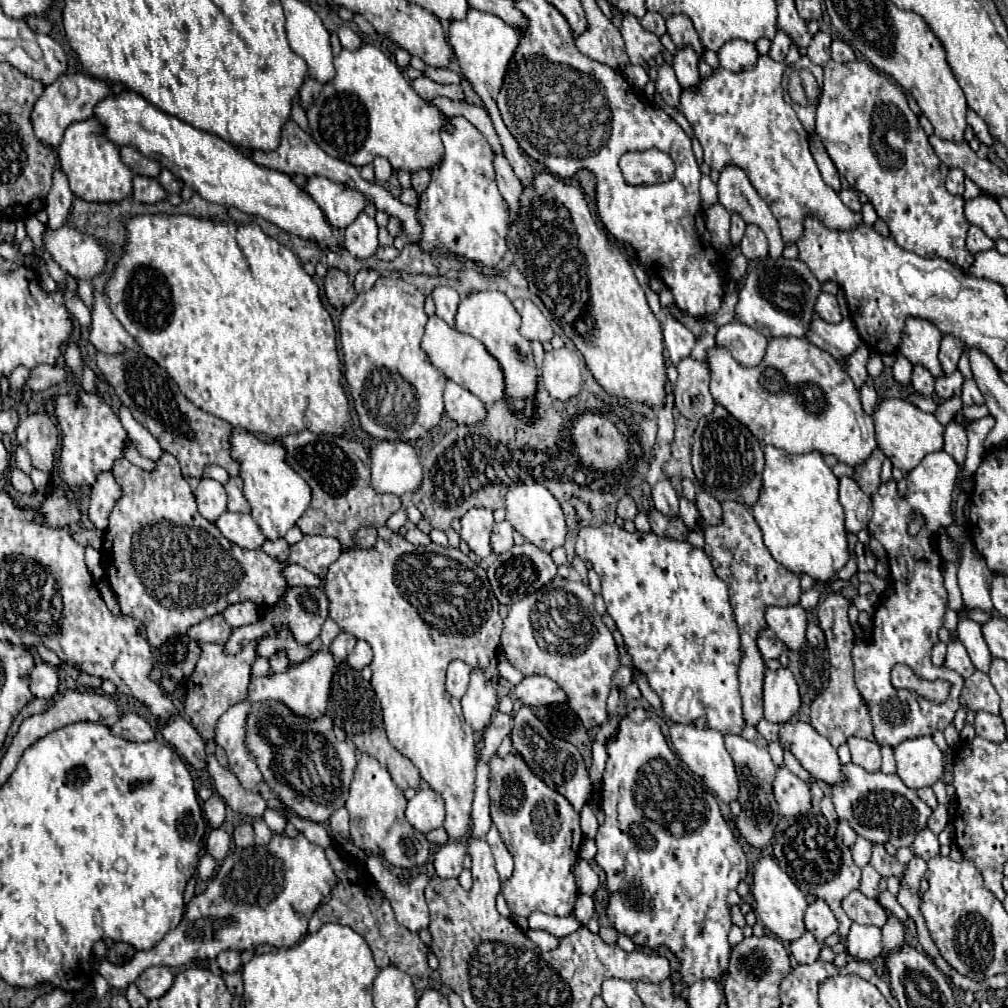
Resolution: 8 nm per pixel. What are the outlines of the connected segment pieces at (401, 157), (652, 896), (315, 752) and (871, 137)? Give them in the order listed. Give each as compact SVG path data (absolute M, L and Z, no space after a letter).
M363 44L353 52L343 48L339 52L339 56L335 56L333 62L335 62L335 70L337 70L335 78L323 86L321 96L307 108L311 136L323 152L327 152L333 158L345 160L357 168L369 164L375 156L383 156L391 162L391 166L395 170L405 168L407 172L431 168L439 162L439 158L443 154L439 128L445 124L447 116L443 116L435 106L427 104L427 100L419 98L413 92L407 76L397 68L395 62L391 62L373 44Z
M627 716L621 718L617 734L607 742L607 752L609 758L601 790L605 822L599 826L595 838L595 860L607 874L607 916L617 932L629 934L635 944L649 948L661 944L669 946L669 950L681 958L685 986L703 978L719 978L721 972L727 970L731 952L727 942L731 916L725 898L747 876L747 856L721 816L717 800L691 776L681 760L675 758L653 720L635 724Z
M269 700L267 706L265 702L257 702L247 716L245 748L277 800L299 818L321 824L333 810L345 804L357 756L347 742L335 738L329 716L309 720L297 716L281 702Z
M829 60L825 64L825 80L821 90L821 100L817 106L817 122L815 132L821 136L825 150L839 174L847 180L847 184L863 192L873 204L877 216L887 222L891 230L891 238L909 252L927 258L943 258L949 260L961 272L969 272L973 264L973 254L965 246L965 236L969 230L969 222L963 214L965 200L961 196L953 196L945 190L945 176L949 168L937 160L933 148L929 148L929 138L923 132L919 118L909 108L909 102L903 90L883 72L875 70L871 64L853 60L845 64L837 64Z

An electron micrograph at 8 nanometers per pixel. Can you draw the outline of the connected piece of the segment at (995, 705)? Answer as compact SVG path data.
M975 670L969 678L965 678L965 688L961 692L961 704L979 712L999 714L999 696L985 672Z

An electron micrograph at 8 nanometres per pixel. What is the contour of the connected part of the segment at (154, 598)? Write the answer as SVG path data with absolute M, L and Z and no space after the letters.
M163 452L155 472L145 472L133 466L125 458L117 460L117 464L119 464L117 470L113 466L111 474L115 476L117 484L123 488L123 496L119 498L119 502L115 504L109 516L109 526L105 530L105 540L101 548L103 564L105 564L109 584L121 606L121 612L127 616L135 616L145 624L147 640L155 648L159 648L167 638L187 632L193 624L199 624L201 620L213 614L221 614L231 604L251 600L259 608L275 606L289 588L283 576L283 570L289 564L299 564L303 568L309 568L309 572L323 578L327 568L343 552L341 542L333 536L303 536L301 542L289 548L289 558L283 562L267 556L263 550L239 548L237 544L229 542L213 522L205 520L197 512L195 496L187 480L181 476L179 462L171 454Z

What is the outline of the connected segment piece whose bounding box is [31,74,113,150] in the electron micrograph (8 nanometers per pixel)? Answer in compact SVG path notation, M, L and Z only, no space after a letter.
M63 74L57 82L47 86L43 96L35 102L35 108L33 108L33 114L31 114L35 136L41 142L49 144L53 150L57 150L61 140L63 140L65 128L73 122L93 118L93 108L101 100L105 100L105 96L113 96L113 92L111 92L111 88L107 86L105 80L87 76L87 74Z

